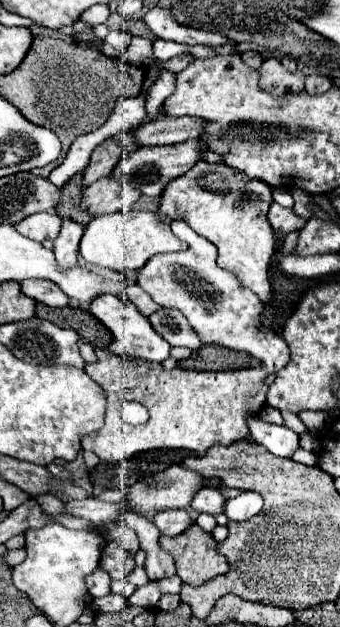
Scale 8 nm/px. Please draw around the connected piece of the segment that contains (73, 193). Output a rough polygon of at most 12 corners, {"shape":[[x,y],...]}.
{"shape":[[82,174],[62,188],[60,206],[80,224],[92,220],[82,210]]}

